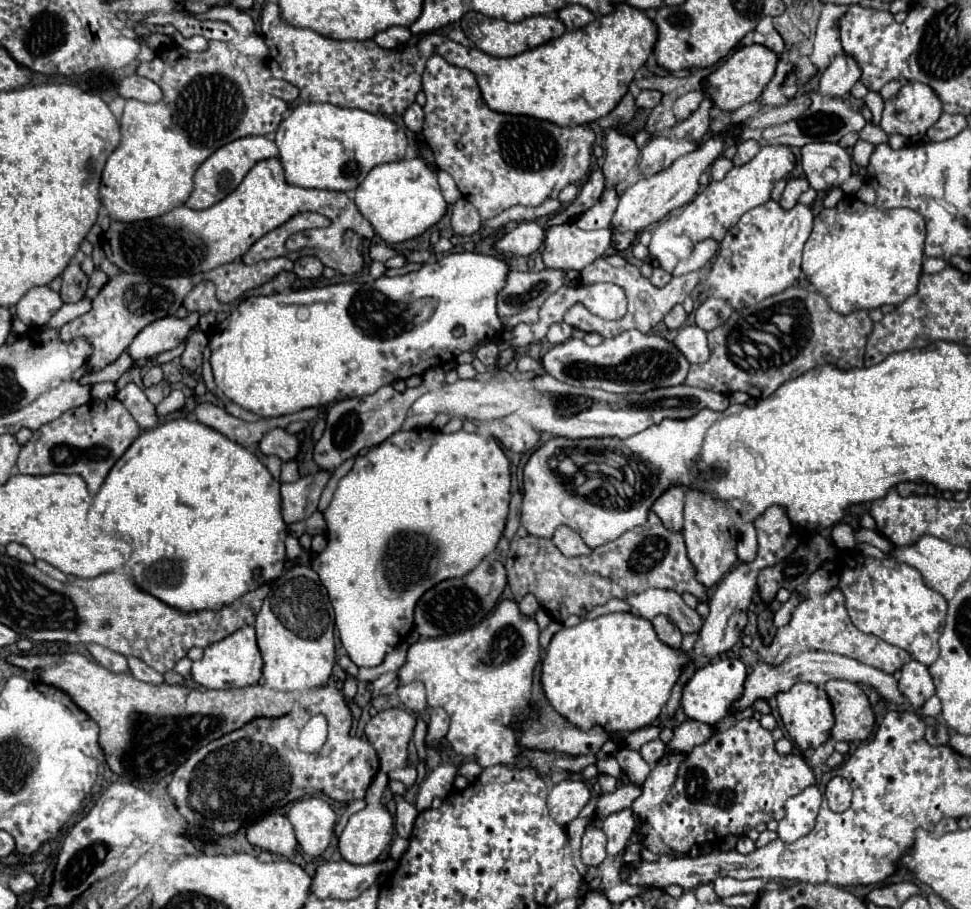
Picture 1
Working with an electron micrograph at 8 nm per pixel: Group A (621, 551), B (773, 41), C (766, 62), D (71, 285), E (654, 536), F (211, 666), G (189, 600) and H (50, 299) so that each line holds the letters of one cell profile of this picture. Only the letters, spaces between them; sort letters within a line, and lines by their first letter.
A E
B
C
D
F
G
H

